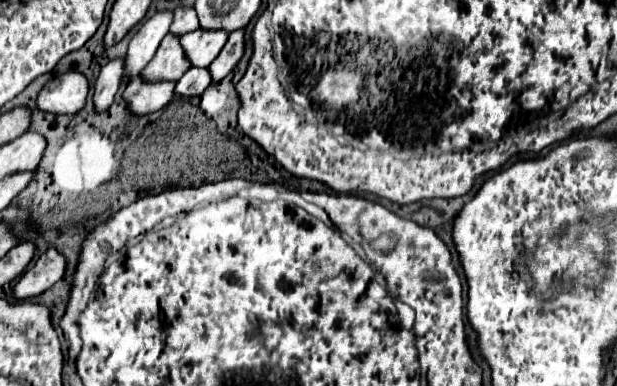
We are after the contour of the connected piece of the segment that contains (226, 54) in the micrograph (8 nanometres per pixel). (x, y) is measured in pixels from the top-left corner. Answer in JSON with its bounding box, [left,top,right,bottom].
[207,30,243,82]

